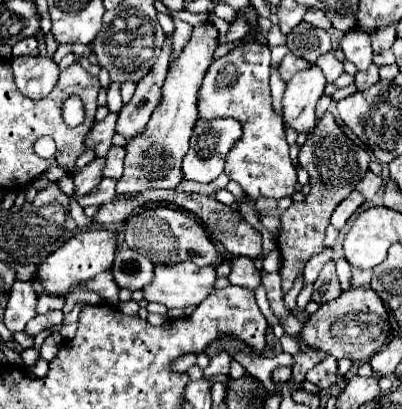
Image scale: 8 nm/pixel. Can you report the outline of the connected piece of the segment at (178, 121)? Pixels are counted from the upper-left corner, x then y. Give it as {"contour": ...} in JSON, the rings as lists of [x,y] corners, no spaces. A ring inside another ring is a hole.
{"contour":[[[197,25],[193,27],[191,41],[183,49],[181,57],[169,69],[163,87],[163,99],[157,111],[151,115],[151,123],[145,129],[145,135],[139,135],[133,143],[129,143],[125,155],[125,173],[117,181],[117,193],[141,193],[147,189],[173,189],[183,181],[181,175],[181,161],[189,149],[189,137],[197,123],[197,91],[205,71],[211,65],[213,51],[217,47],[217,29]]]}

